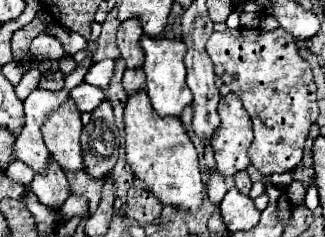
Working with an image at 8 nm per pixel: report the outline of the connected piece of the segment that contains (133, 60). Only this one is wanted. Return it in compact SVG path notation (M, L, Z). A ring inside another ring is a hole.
M130 18L120 24L118 28L118 50L122 60L126 62L126 68L140 68L144 54L140 52L140 38L142 38L142 28L136 18Z

